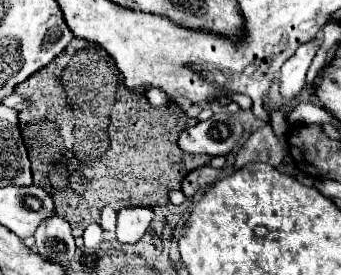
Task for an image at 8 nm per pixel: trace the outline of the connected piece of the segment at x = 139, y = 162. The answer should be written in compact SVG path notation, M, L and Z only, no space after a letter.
M74 39L70 41L70 47L66 47L52 63L48 63L46 67L42 67L36 75L30 75L24 83L18 85L16 89L16 95L22 95L28 103L30 103L30 109L24 109L20 111L20 129L22 129L22 139L28 147L28 159L32 163L32 175L34 175L34 185L42 187L44 191L48 191L48 195L52 197L54 201L54 211L56 215L60 215L62 219L66 219L72 227L72 235L74 237L82 237L84 233L84 227L88 223L98 223L100 221L100 211L102 207L110 205L110 207L154 207L154 205L166 205L168 203L168 191L170 189L180 189L180 183L184 179L184 175L196 167L202 167L202 165L208 165L210 163L210 157L208 155L184 155L184 151L180 151L180 147L176 147L176 137L180 135L180 131L184 131L186 127L194 125L196 119L190 119L178 105L174 103L168 103L164 107L152 107L144 95L144 89L128 89L124 87L122 83L122 75L120 71L116 69L112 57L102 51L100 45L96 43L88 43L88 41L82 41L82 39Z

